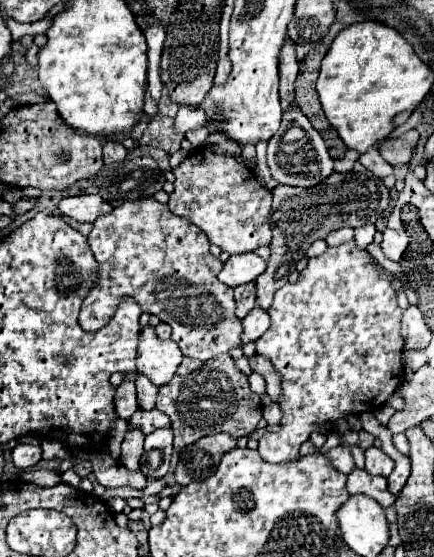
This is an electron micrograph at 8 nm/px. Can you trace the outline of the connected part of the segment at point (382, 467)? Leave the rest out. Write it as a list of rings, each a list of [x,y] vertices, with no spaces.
[[[376,447],[366,449],[366,471],[370,475],[388,477],[392,469],[394,469],[394,461],[382,449],[376,449]]]

